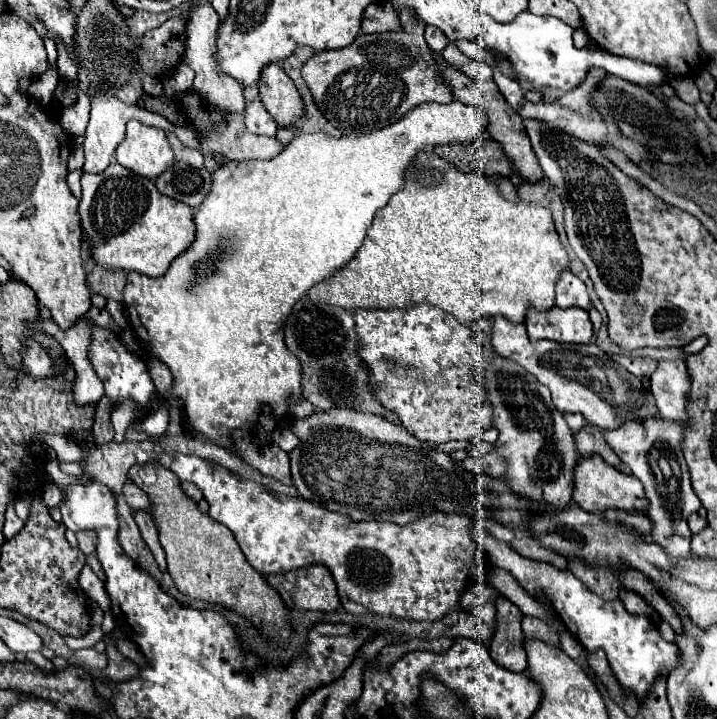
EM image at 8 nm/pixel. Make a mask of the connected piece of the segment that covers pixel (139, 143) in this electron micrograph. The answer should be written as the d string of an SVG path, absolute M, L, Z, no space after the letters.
M139 121L127 123L123 145L117 147L117 161L147 179L155 179L175 163L165 131Z

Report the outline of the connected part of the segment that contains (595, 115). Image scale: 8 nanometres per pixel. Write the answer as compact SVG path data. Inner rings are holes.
M489 59L489 65L491 65L491 69L493 69L493 81L497 83L501 95L507 99L507 103L509 103L523 119L531 117L531 119L547 121L549 125L555 125L555 127L559 127L559 129L563 129L563 131L567 131L567 133L571 133L571 135L575 135L575 137L579 137L579 139L591 143L591 145L593 145L593 143L595 143L595 145L607 143L607 127L605 127L603 119L599 117L601 113L599 113L599 111L593 107L593 103L591 103L593 91L595 91L597 85L607 77L607 71L605 71L605 69L591 69L591 71L587 73L585 81L583 81L579 87L571 89L569 93L557 97L557 99L551 101L551 103L547 103L547 101L541 101L541 103L529 103L529 101L525 101L523 91L521 91L521 87L515 83L515 79L503 75L501 69L495 67L495 61L493 61L493 59Z

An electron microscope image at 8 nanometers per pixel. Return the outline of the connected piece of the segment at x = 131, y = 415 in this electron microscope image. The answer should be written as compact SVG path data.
M119 405L119 409L113 411L111 421L113 421L113 429L115 429L115 437L113 437L115 443L123 443L125 427L127 427L127 423L131 423L135 417L139 417L139 413L131 411L131 405Z

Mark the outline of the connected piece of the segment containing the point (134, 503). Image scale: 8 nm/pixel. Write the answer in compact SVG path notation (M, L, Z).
M131 479L125 481L121 493L123 493L123 497L125 497L125 501L127 501L127 505L129 505L131 509L149 509L149 507L151 507L151 505L149 505L149 503L151 503L149 497L147 497Z

